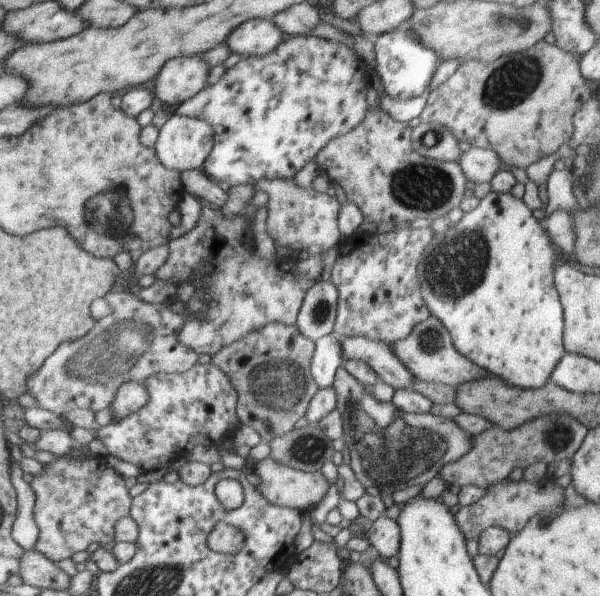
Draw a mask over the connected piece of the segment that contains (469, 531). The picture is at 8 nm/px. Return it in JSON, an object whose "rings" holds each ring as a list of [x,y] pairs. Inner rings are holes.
{"rings":[[[504,479],[489,486],[485,490],[484,496],[476,504],[461,506],[454,518],[455,524],[461,530],[465,540],[477,541],[481,534],[491,526],[499,526],[509,530],[509,532],[517,533],[527,525],[531,518],[562,508],[565,501],[563,489],[555,481],[553,482],[553,488],[549,488],[549,490],[547,488],[541,488],[541,490],[535,488],[533,490],[533,486],[535,484],[525,482],[525,480],[511,482],[509,479]],[[525,486],[531,486],[529,496],[527,496],[527,488]]]}

